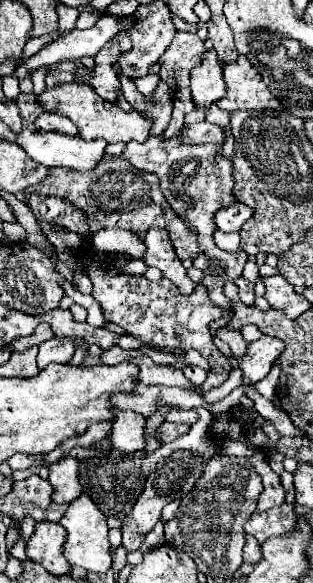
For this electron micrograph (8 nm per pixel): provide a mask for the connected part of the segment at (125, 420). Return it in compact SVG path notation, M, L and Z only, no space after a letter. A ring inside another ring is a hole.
M112 409L114 413L114 449L118 453L134 453L144 447L144 417L134 411Z

